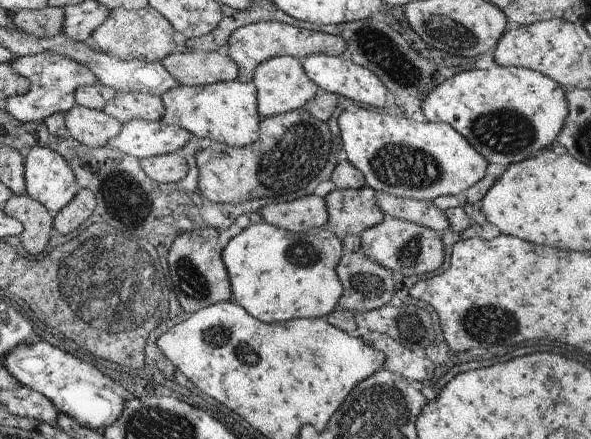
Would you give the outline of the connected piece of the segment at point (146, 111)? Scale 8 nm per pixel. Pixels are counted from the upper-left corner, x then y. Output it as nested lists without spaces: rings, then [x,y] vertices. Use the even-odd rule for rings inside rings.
[[[117,91],[113,101],[102,110],[124,124],[134,119],[161,121],[165,108],[160,96],[146,92]]]

